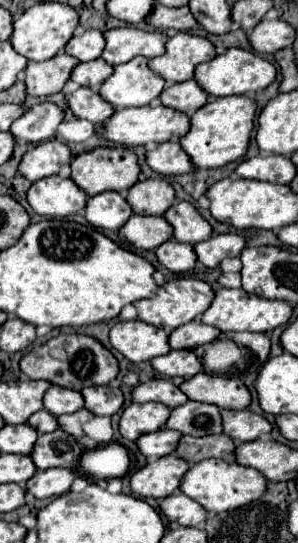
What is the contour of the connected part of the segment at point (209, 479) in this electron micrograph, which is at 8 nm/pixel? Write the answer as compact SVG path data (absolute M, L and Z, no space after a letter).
M203 460L199 464L193 464L183 474L181 486L179 486L179 490L183 494L187 494L195 502L199 502L207 512L213 512L213 514L241 508L241 506L257 500L259 496L263 496L265 488L267 488L267 480L263 480L263 476L259 476L259 472L255 472L253 468L243 468L235 462L227 464L223 460Z

